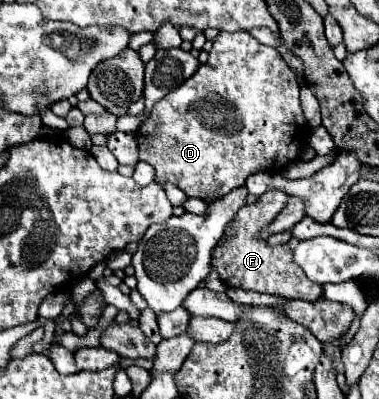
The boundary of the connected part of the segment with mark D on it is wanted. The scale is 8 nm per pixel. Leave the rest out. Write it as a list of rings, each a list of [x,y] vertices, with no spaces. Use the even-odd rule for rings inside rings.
[[[219,32],[219,36],[213,40],[213,48],[209,52],[207,62],[201,64],[197,68],[197,74],[193,74],[189,80],[185,80],[183,86],[169,92],[161,102],[157,102],[153,106],[151,116],[139,126],[135,136],[137,136],[137,142],[139,142],[139,160],[143,160],[143,162],[147,162],[155,168],[155,180],[157,182],[171,182],[177,188],[181,188],[187,196],[207,200],[207,198],[221,198],[227,192],[243,186],[249,174],[255,174],[255,172],[275,174],[275,172],[285,170],[287,164],[293,162],[299,156],[299,150],[303,150],[303,146],[305,146],[305,126],[307,126],[307,120],[305,120],[305,116],[301,112],[301,106],[299,106],[297,76],[289,70],[289,66],[283,62],[279,52],[273,50],[271,46],[263,46],[249,32]]]

